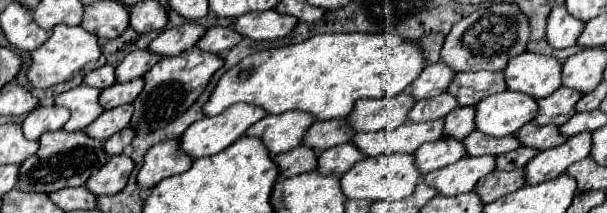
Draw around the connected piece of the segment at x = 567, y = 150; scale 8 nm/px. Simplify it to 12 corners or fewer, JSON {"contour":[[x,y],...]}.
{"contour":[[591,133],[537,153],[523,169],[525,183],[559,177],[585,159]]}

